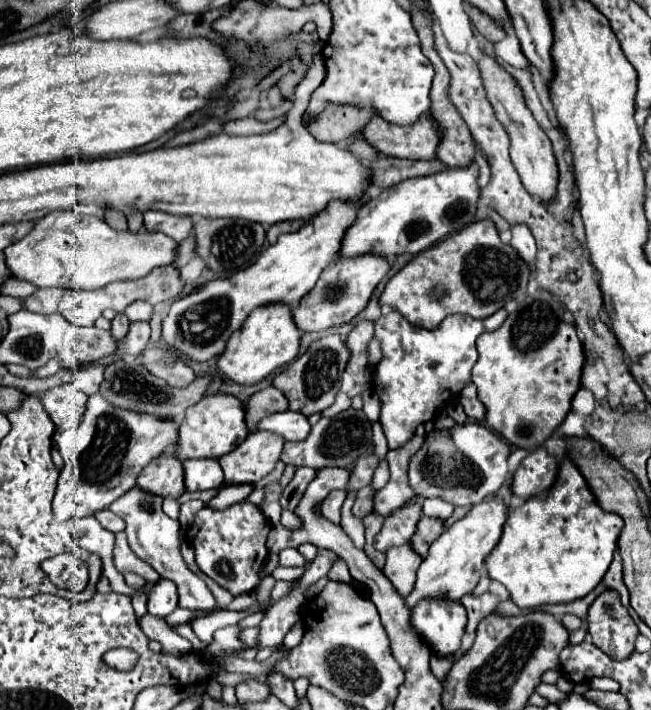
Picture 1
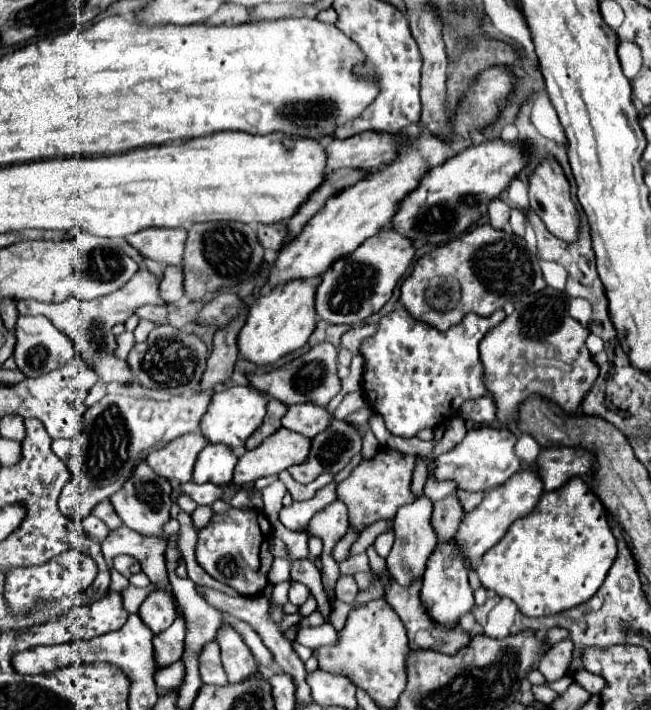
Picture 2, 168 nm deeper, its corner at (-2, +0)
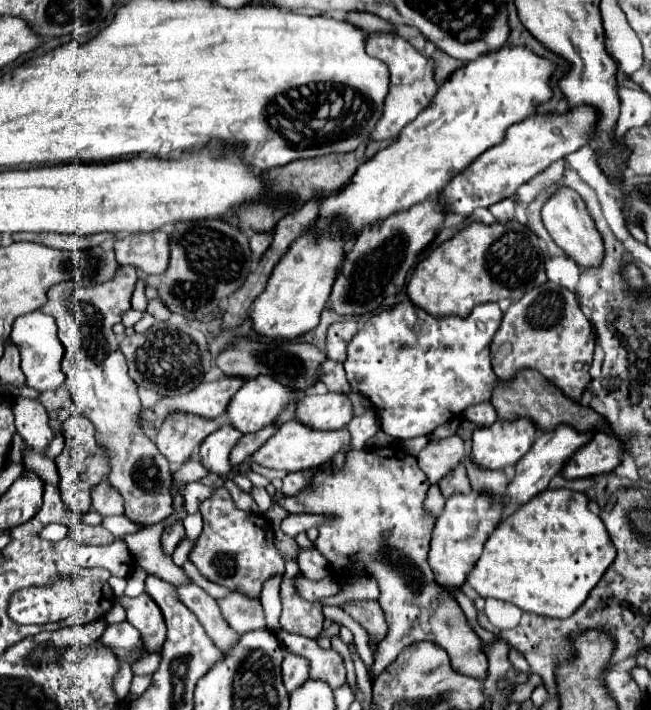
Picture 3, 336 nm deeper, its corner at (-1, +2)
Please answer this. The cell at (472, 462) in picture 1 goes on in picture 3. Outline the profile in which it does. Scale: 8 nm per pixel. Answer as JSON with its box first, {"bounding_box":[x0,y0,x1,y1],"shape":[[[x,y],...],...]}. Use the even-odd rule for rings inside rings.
{"bounding_box":[471,419,537,469],"shape":[[[497,419],[491,427],[479,427],[473,433],[473,451],[471,457],[479,467],[485,469],[505,469],[515,465],[533,445],[537,435],[537,427],[529,419]]]}

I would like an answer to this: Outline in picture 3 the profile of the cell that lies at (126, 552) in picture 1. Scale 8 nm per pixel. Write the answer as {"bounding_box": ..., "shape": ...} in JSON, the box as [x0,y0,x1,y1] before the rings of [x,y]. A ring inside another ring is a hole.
{"bounding_box":[77,539,133,577],"shape":[[[115,539],[107,547],[79,547],[77,549],[79,567],[103,567],[115,577],[127,577],[133,559],[121,539]]]}

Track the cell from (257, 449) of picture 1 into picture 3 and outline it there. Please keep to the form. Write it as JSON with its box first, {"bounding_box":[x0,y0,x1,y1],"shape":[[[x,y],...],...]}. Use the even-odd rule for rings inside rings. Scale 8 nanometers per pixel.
{"bounding_box":[251,421,351,471],"shape":[[[287,421],[283,423],[277,433],[259,449],[253,453],[251,461],[269,467],[269,469],[283,469],[283,471],[307,471],[315,469],[319,465],[329,463],[339,451],[349,451],[351,449],[351,435],[347,429],[339,431],[319,431],[319,429],[309,429],[309,425],[303,425],[301,421]]]}

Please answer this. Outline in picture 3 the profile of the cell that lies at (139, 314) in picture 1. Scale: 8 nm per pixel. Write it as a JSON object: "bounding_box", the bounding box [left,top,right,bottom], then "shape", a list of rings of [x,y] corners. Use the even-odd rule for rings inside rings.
{"bounding_box":[131,281,147,311],"shape":[[[139,281],[137,287],[135,287],[135,291],[133,291],[133,297],[131,297],[131,307],[133,307],[133,309],[145,311],[145,307],[147,307],[147,299],[145,299],[143,291],[145,291],[145,285],[143,285],[143,281]]]}

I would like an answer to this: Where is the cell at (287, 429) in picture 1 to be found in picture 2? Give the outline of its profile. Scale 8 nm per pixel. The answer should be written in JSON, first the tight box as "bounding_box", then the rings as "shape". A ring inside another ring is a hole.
{"bounding_box":[282,403,332,437],"shape":[[[300,403],[288,409],[288,413],[282,417],[282,427],[304,437],[314,437],[330,425],[330,419],[332,417],[324,407],[318,407],[314,403]]]}

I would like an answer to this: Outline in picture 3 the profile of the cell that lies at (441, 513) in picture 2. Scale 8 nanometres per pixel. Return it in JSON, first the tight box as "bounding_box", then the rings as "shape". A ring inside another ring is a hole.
{"bounding_box":[439,465,471,497],"shape":[[[463,465],[451,469],[451,473],[447,473],[447,477],[443,477],[443,481],[439,481],[439,487],[443,491],[445,497],[453,495],[453,493],[469,493],[471,485],[467,481],[467,471]]]}

